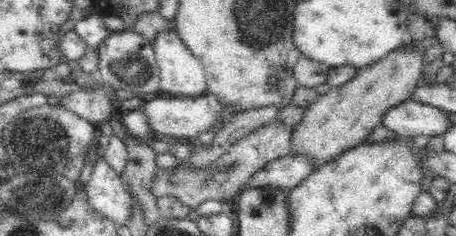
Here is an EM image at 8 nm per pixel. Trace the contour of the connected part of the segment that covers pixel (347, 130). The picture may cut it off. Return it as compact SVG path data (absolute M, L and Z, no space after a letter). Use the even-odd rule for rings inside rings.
M405 43L373 65L357 69L353 80L330 87L309 108L305 109L301 121L294 126L290 135L290 154L302 155L315 168L333 161L347 149L367 143L369 135L381 125L383 115L389 109L411 99L413 90L421 81L422 51L416 51Z

